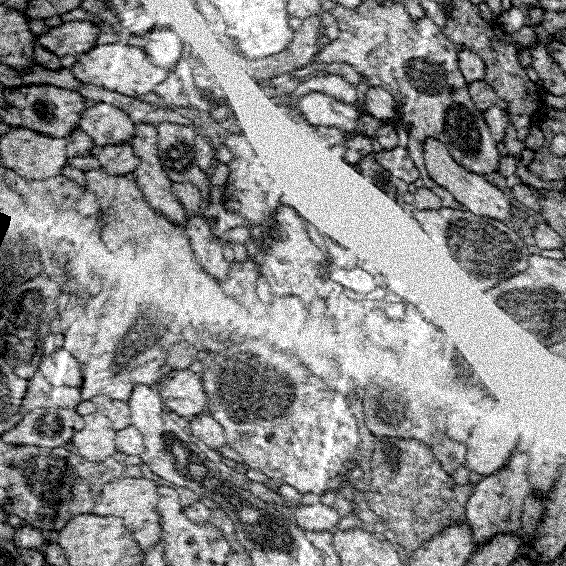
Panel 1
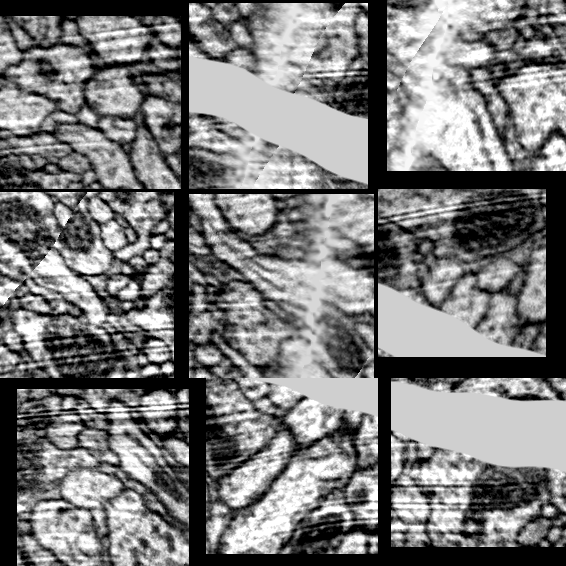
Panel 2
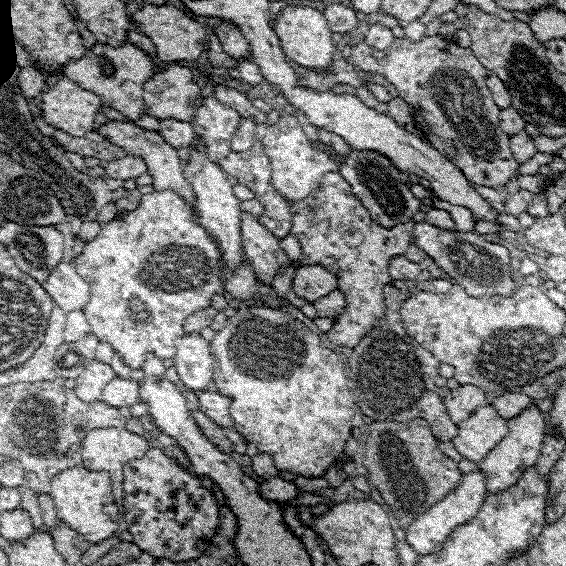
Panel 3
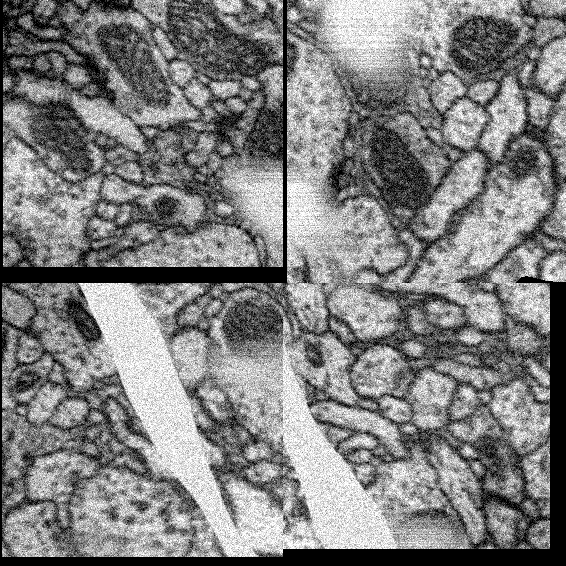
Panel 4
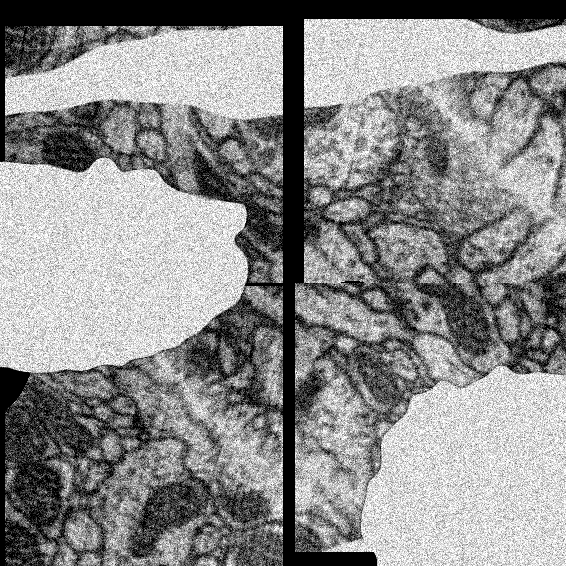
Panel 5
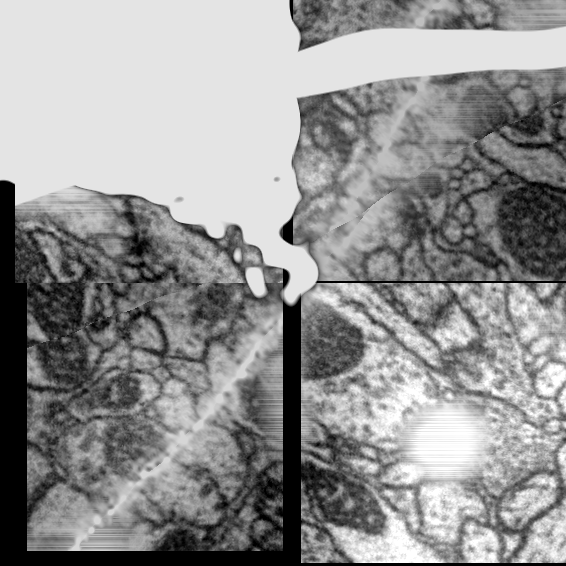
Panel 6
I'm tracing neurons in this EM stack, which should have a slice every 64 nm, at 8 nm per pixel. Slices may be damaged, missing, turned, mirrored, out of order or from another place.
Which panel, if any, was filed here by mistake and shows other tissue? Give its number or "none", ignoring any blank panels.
none

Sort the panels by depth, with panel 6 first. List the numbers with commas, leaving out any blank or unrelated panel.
6, 1, 5, 2, 3, 4

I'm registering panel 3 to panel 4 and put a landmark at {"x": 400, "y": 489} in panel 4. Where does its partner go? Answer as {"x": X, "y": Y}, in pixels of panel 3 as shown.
{"x": 160, "y": 221}

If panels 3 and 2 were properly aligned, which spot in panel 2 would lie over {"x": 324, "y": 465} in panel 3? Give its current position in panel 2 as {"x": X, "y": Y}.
{"x": 510, "y": 24}

